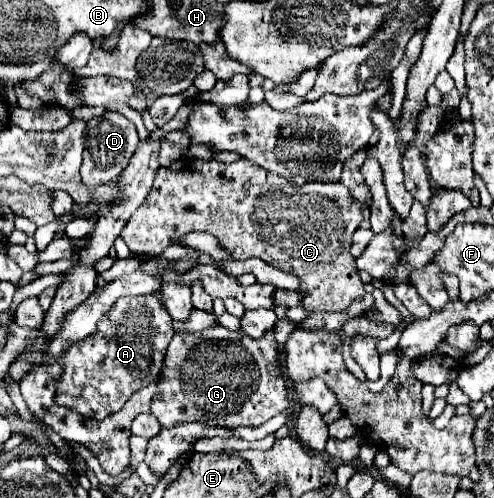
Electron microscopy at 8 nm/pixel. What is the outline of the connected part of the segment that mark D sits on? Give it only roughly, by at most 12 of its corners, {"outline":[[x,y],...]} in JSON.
{"outline":[[117,112],[87,120],[83,184],[119,178],[137,128]]}

